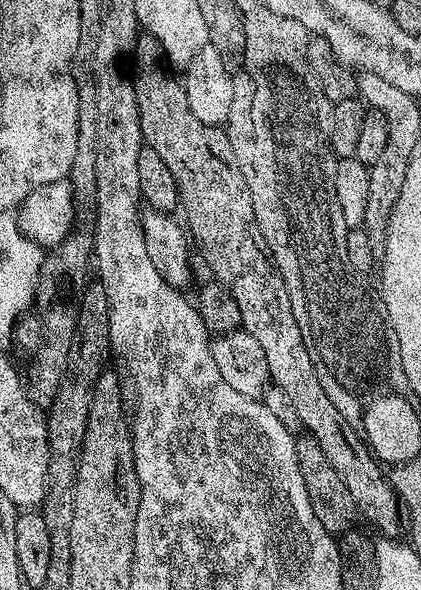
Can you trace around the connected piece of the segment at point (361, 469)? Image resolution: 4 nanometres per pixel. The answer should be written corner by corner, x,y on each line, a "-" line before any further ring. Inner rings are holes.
149,34
139,35
132,57
132,79
145,147
156,150
168,170
172,170
181,211
186,211
189,235
198,239
214,271
213,279
222,283
236,300
241,327
256,338
264,350
273,387
285,396
291,413
296,420
298,416
299,422
306,427
305,431
319,444
323,456
332,464
332,469
344,480
361,519
379,528
383,537
397,537
398,516
400,520
398,495
392,490
365,440
352,430
344,414
332,406
332,398
324,394
324,386
320,386
320,378
304,346
300,326
292,314
292,302
284,286
284,278
278,273
272,250
256,222
252,194
236,162
236,153
232,151
226,129
202,124
200,118
192,114
183,81
166,73
167,65
163,60
164,53
158,39

